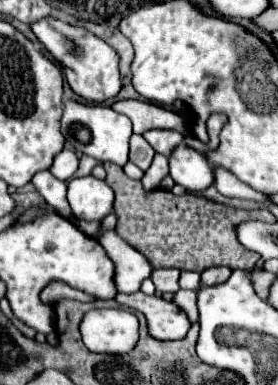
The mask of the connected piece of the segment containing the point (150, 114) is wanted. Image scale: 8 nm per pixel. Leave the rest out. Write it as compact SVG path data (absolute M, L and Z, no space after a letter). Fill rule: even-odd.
M126 99L126 101L116 101L112 109L128 115L132 121L132 131L138 135L150 129L172 129L182 133L184 137L190 137L188 125L178 113L158 107L154 103L146 103L140 99Z

